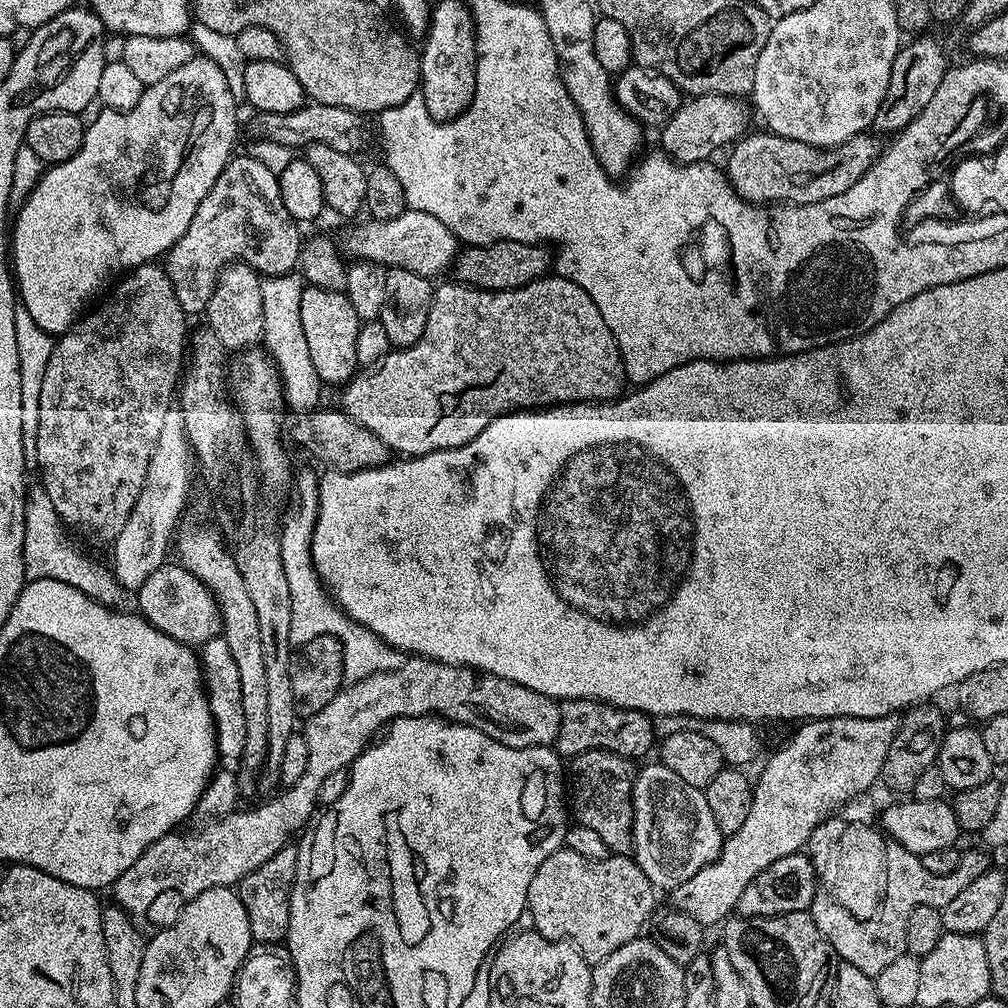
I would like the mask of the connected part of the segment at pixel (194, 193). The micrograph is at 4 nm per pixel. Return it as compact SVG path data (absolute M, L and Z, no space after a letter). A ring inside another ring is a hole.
M200 54L193 55L186 66L178 66L174 74L166 74L162 82L154 82L145 87L142 98L138 98L138 106L125 112L113 108L104 108L96 116L93 124L89 123L84 130L82 146L74 158L66 158L66 162L53 164L41 176L27 200L19 205L14 223L10 228L10 267L14 273L14 283L19 303L30 314L33 322L49 334L63 334L81 319L82 313L89 307L88 303L107 286L113 283L112 276L127 274L133 268L143 264L159 261L186 234L190 222L194 222L194 214L198 214L198 206L202 206L202 198L210 194L210 186L222 174L222 170L233 159L232 147L236 144L236 100L232 97L232 88L228 85L228 76L212 60Z

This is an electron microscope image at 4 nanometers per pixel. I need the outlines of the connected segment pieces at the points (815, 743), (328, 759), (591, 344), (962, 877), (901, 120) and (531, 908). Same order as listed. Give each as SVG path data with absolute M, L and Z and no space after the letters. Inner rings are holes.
M896 714L882 718L831 716L825 720L801 723L797 727L800 729L768 761L763 761L764 769L761 770L760 777L755 777L754 780L750 814L746 814L746 822L742 822L738 830L727 833L714 863L702 866L702 870L698 870L694 878L686 878L686 882L671 889L671 907L690 914L705 926L727 921L736 912L736 903L738 898L742 898L742 890L746 890L746 886L750 886L750 882L754 882L754 878L762 870L766 870L770 862L778 862L778 858L786 858L786 854L801 851L807 845L812 831L829 819L835 813L832 812L835 808L862 795L872 783L876 784L881 779L883 762L899 730L900 719Z
M417 655L405 660L408 660L405 664L397 663L383 672L370 674L370 678L362 678L349 686L341 687L336 696L330 698L330 702L326 702L322 710L318 710L318 714L307 717L305 724L308 725L305 728L303 725L302 735L306 738L306 747L310 750L306 762L308 769L306 774L302 774L302 778L298 778L298 782L287 785L277 800L272 800L261 808L248 808L245 812L233 810L227 816L208 822L205 828L200 828L197 832L188 832L185 836L169 834L158 838L158 842L148 847L142 858L138 858L134 866L130 866L130 870L126 870L126 874L122 874L122 878L118 878L112 885L110 892L111 895L116 895L115 903L119 908L130 917L144 918L154 898L166 890L178 890L183 896L191 898L202 894L202 890L239 885L240 880L246 878L246 874L258 870L262 862L268 862L278 850L291 841L288 839L308 819L311 821L317 815L320 804L318 790L322 790L322 781L334 774L334 770L345 770L352 765L365 748L373 743L374 737L385 725L403 716L437 715L452 724L465 724L474 730L482 730L482 734L515 748L542 748L555 745L556 735L560 729L561 705L546 694L538 694L506 678L491 676L489 672L473 671L465 668L463 664L447 664L441 660L428 660L425 656Z
M549 274L526 286L501 292L487 292L484 288L471 288L470 285L459 282L451 283L444 284L441 288L439 285L433 291L430 318L426 318L426 330L422 330L422 338L418 338L418 342L414 342L409 348L397 348L389 352L379 364L361 371L343 385L341 392L344 393L340 396L339 407L355 424L361 424L366 430L370 430L370 434L382 438L384 445L393 453L404 458L415 458L438 450L450 450L478 438L478 434L482 434L484 427L494 422L494 418L504 416L507 412L543 410L549 406L581 402L607 402L617 399L625 391L624 363L620 357L616 335L610 330L610 326L606 326L602 314L598 314L598 306L594 306L590 294L586 294L582 286L559 274Z
M895 842L889 843L884 853L884 865L888 871L884 883L884 898L880 901L876 915L870 920L862 920L842 910L842 906L824 902L824 905L821 903L811 913L812 921L816 923L818 930L822 930L822 934L832 946L833 953L843 963L858 966L862 974L875 978L886 966L906 953L906 918L910 918L910 910L918 906L934 906L943 910L958 893L966 890L966 886L970 886L970 882L974 882L974 878L988 871L989 853L984 852L965 851L954 874L939 876L930 874L930 870L922 866L920 857L906 850L906 846Z
M924 34L909 40L912 41L909 44L907 41L894 58L886 98L872 123L872 128L880 134L885 134L884 132L899 134L906 126L910 126L910 122L914 122L914 118L918 118L918 114L926 110L930 98L934 98L934 90L938 90L938 82L942 82L945 72L950 67L943 46L932 37L932 34Z
M562 846L538 866L530 881L526 910L532 916L532 928L541 936L571 944L589 966L595 966L645 931L657 907L656 896L657 889L631 855L591 860Z

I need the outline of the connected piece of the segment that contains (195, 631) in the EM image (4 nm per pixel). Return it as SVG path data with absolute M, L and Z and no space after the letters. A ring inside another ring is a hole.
M165 562L158 566L142 582L134 598L140 603L139 615L174 638L189 646L199 646L210 642L210 638L221 635L224 623L220 617L220 607L214 594L190 570L181 567L178 562Z

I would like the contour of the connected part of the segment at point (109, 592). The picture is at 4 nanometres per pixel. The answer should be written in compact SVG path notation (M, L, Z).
M38 480L25 487L23 510L23 570L27 581L50 578L51 581L66 582L82 590L92 600L101 604L116 606L125 589L117 581L113 571L90 558L84 558L67 540L62 521L44 484Z

